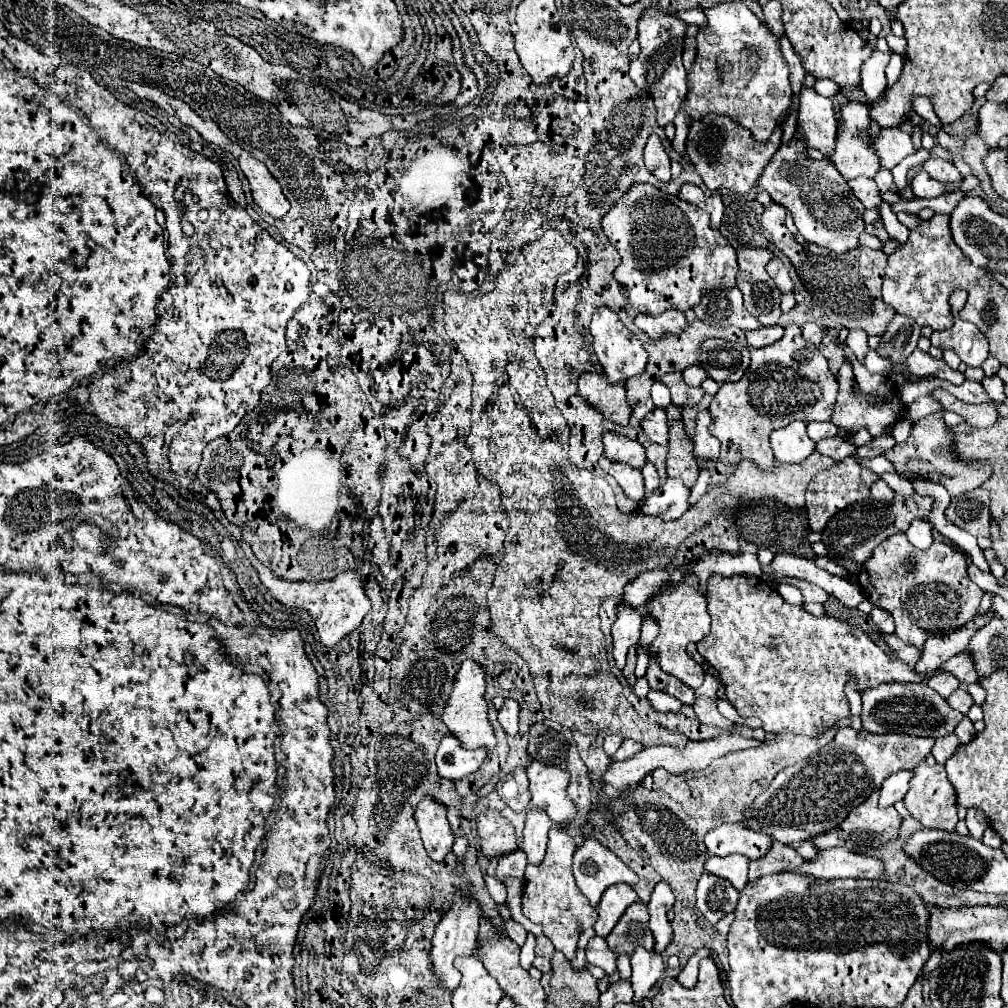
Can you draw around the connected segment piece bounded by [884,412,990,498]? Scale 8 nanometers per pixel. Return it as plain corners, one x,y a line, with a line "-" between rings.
936,412
936,414
930,414
930,416
922,418
920,422
916,422
908,440
886,450
884,456
896,466
900,476
904,476
904,478
912,478
912,476
932,478
932,480
944,484
946,490
950,492
950,496
956,498
958,494
964,494
968,490
978,488
990,476
990,468
988,466
976,466
976,464
968,466
968,464
958,462
954,458
954,452
950,446
952,446
950,430
942,422
942,412

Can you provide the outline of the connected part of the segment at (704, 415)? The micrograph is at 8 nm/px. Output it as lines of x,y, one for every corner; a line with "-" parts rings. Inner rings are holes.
704,410
698,414
696,420
696,436
694,436
694,454
700,460
718,460
720,458
720,442
708,432
712,418
710,414

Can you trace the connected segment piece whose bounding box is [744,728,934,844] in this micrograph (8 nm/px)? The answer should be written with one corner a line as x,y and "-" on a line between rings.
838,728
834,740
818,750
818,754
778,772
768,790
762,792
744,812
744,822
748,828
762,830
782,844
794,844
810,840
810,836
820,836
820,832
830,832
830,828
838,828
838,824
846,820
854,806
862,804
876,788
880,788
888,776
900,770
914,770
930,754
932,746
934,738
916,738
908,734
864,734
852,728

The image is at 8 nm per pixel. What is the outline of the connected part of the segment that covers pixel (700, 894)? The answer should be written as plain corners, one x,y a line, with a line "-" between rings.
708,872
700,876
696,888
696,906
710,924
716,924
722,916
734,912
738,898
740,892
730,884
730,880
710,876

